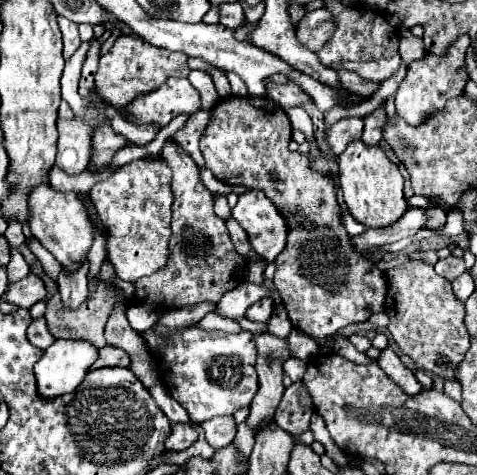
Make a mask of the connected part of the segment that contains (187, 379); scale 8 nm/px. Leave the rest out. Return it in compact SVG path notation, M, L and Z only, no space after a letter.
M156 327L156 333L168 335L170 345L162 355L156 355L158 367L168 367L168 381L164 383L170 395L188 411L192 421L206 421L218 415L234 415L238 409L250 407L258 391L256 373L256 349L254 335L242 331L238 335L222 331L202 331L196 327L186 327L178 331L168 331L166 327Z

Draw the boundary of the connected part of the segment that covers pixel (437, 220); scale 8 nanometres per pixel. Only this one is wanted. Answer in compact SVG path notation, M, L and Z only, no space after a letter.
M430 209L430 221L426 223L426 229L442 231L444 225L446 225L446 213L442 209Z

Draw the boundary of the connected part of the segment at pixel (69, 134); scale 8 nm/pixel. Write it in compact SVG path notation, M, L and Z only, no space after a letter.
M58 119L56 167L66 175L80 175L90 161L90 135L94 123L78 119Z

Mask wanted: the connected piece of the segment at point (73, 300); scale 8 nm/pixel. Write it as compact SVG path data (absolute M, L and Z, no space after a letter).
M88 259L74 269L74 273L60 273L58 275L58 291L62 295L64 305L68 307L78 307L86 299L86 289L88 289Z

